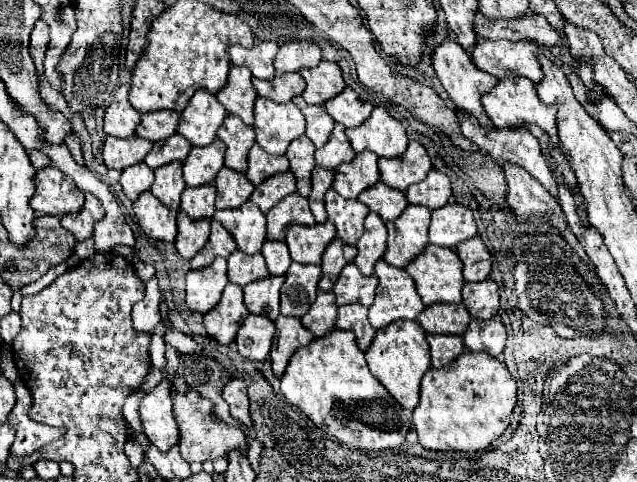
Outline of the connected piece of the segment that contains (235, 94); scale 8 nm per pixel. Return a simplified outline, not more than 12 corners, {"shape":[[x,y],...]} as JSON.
{"shape":[[231,67],[215,95],[229,115],[253,125],[257,91],[245,67]]}

